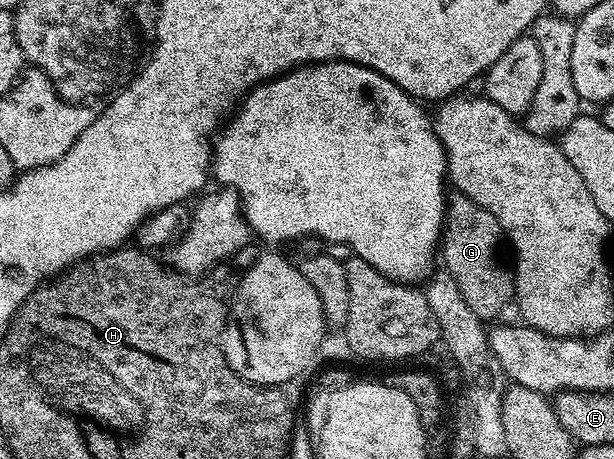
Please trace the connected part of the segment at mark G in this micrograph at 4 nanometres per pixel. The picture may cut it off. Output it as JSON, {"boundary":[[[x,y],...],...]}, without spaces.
{"boundary":[[[454,191],[446,202],[446,219],[440,238],[440,261],[452,275],[464,301],[481,319],[494,317],[506,304],[515,300],[514,274],[511,266],[502,258],[504,234],[496,215],[480,203],[472,203],[462,193]]]}

